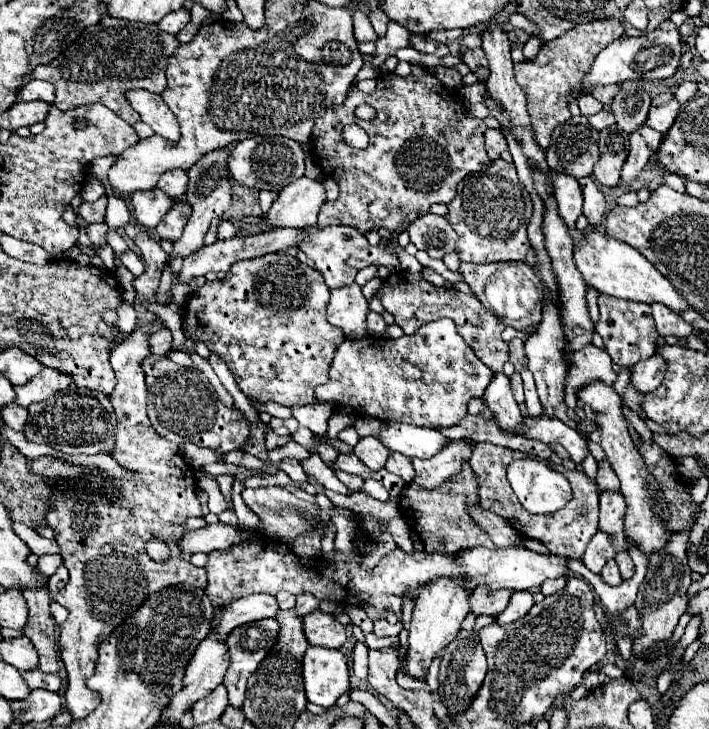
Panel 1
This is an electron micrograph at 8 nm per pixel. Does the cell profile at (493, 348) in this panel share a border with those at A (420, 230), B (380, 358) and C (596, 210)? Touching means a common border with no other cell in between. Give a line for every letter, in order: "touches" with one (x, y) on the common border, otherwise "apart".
A: apart
B: touches (460, 336)
C: apart

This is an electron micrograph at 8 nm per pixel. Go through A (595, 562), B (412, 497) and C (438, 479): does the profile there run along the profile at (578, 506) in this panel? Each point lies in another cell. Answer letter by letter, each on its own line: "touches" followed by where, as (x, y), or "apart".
A: touches (588, 543)
B: touches (475, 480)
C: touches (472, 451)

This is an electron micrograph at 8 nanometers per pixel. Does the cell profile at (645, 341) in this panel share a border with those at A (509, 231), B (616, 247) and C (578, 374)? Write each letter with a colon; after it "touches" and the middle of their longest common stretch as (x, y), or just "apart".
A: apart
B: touches (624, 299)
C: touches (609, 354)

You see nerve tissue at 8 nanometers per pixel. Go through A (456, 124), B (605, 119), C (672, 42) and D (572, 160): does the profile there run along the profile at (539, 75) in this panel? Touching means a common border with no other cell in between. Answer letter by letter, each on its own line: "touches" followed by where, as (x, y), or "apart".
A: apart
B: apart
C: touches (585, 72)
D: touches (554, 129)

